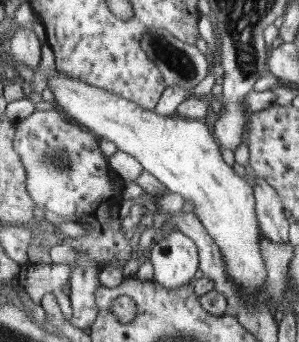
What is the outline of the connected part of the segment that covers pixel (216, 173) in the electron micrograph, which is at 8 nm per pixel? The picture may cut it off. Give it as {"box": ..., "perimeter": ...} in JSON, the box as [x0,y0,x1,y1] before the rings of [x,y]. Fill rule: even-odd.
{"box":[48,68,269,305],"perimeter":[[[57,68],[49,75],[48,86],[54,93],[55,103],[72,121],[93,133],[98,139],[111,141],[117,150],[131,154],[141,162],[145,175],[148,172],[153,174],[169,191],[182,194],[185,200],[193,204],[193,212],[197,214],[207,235],[223,256],[225,273],[237,285],[239,297],[243,297],[243,301],[249,305],[265,304],[269,299],[263,294],[263,283],[267,283],[267,270],[266,262],[263,262],[261,256],[261,244],[258,242],[261,230],[255,209],[253,188],[249,182],[233,174],[233,170],[221,160],[218,144],[207,130],[207,126],[197,119],[159,115],[154,110],[142,108],[135,101],[120,97],[105,88],[70,77]]]}

